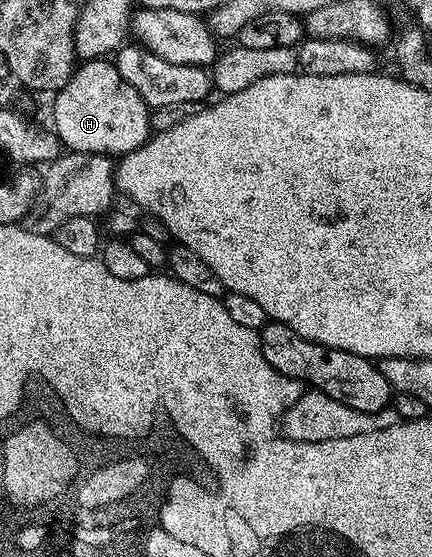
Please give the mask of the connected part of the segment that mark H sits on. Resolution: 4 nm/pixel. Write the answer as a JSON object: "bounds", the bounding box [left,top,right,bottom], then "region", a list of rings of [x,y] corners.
{"bounds":[52,60,151,156],"region":[[[85,60],[74,69],[63,89],[56,91],[53,102],[52,129],[61,140],[62,147],[79,154],[107,154],[124,156],[135,152],[151,137],[151,110],[145,102],[119,76],[116,65],[109,60]]]}

